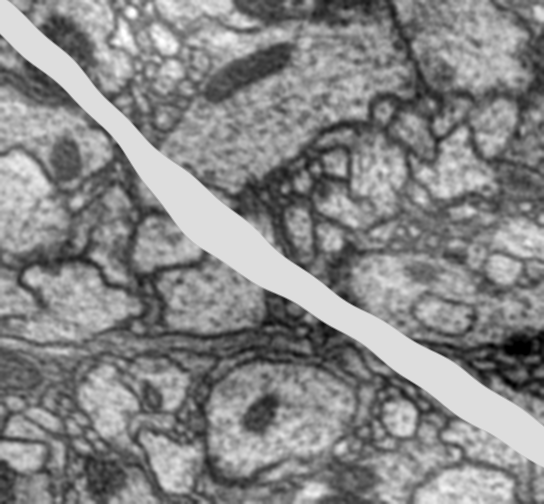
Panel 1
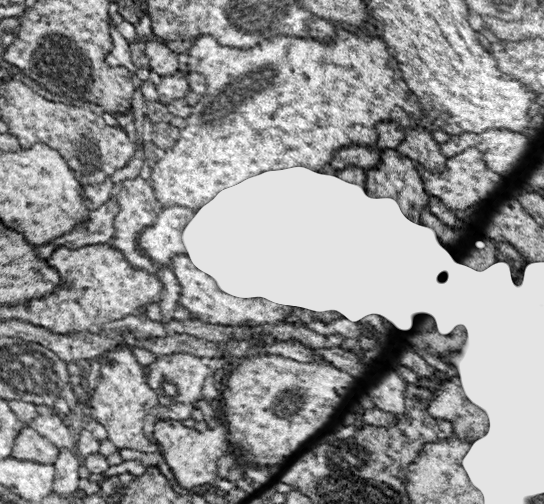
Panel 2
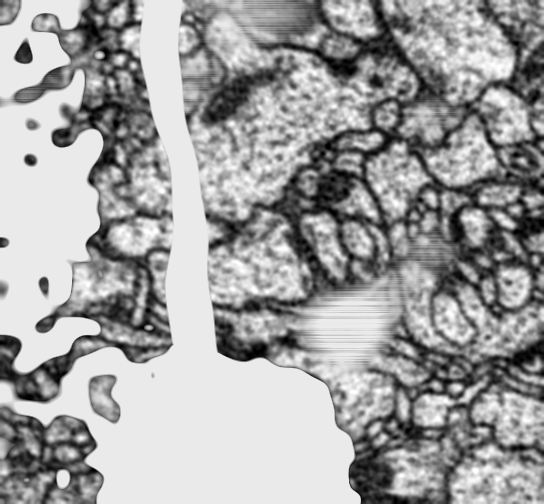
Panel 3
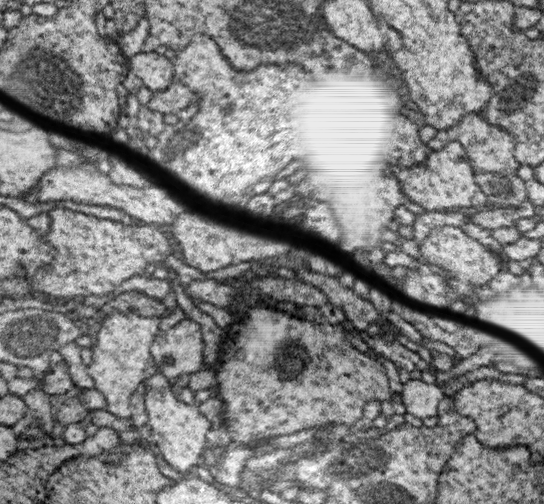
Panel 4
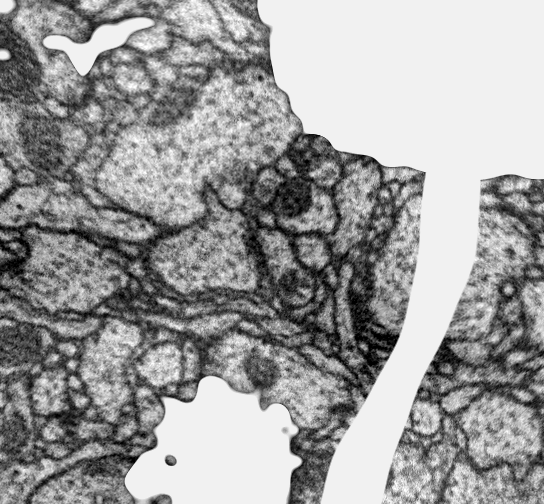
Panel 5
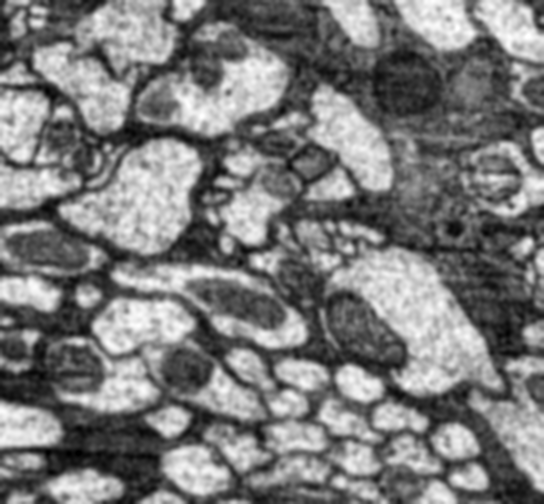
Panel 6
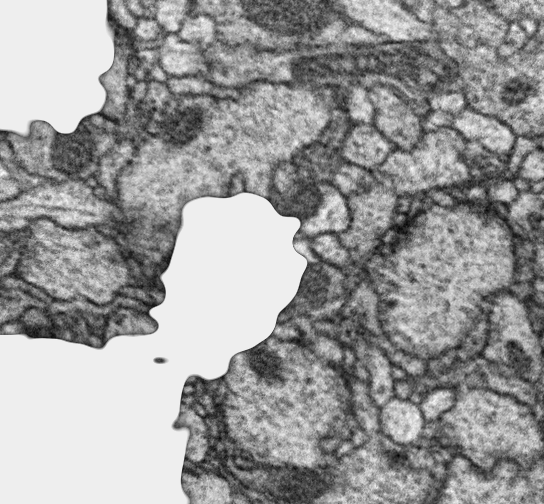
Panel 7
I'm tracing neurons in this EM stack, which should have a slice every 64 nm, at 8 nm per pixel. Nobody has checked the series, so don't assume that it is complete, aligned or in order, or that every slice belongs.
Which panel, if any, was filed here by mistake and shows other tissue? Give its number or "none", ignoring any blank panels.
6

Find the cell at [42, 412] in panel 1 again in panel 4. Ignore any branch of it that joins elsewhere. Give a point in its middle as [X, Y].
[20, 386]

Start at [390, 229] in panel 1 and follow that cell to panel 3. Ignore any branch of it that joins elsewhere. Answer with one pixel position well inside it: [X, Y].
[398, 237]

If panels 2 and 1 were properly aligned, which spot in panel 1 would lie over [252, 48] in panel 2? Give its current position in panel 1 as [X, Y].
[261, 32]

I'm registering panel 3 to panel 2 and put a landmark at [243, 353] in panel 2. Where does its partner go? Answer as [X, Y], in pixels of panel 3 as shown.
[266, 345]

